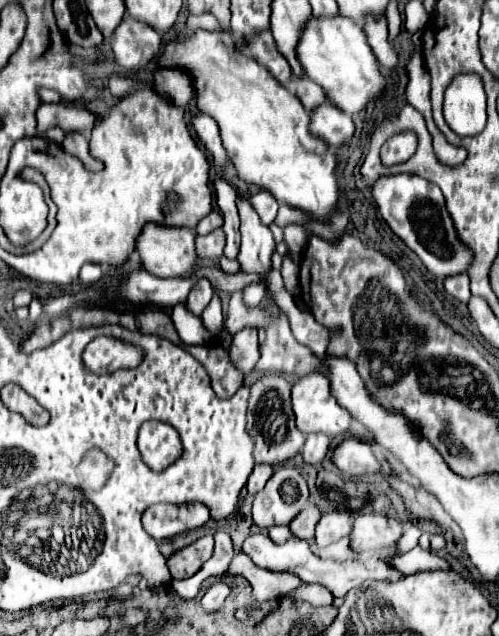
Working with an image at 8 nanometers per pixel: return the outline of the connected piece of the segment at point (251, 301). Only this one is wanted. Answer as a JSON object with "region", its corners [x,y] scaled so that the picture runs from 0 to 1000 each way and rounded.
{"region":[[[499,445],[499,448],[487,454],[487,476],[491,476],[495,483],[511,483],[511,480],[519,480],[527,461],[531,461],[531,458],[527,458],[527,451],[523,451],[519,445]]]}

